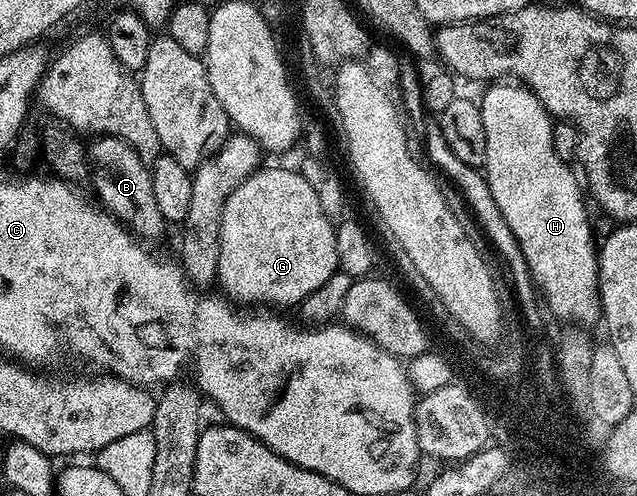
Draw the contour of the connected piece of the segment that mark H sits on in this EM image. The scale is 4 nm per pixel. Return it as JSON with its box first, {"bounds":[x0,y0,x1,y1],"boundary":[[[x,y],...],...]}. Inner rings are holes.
{"bounds":[479,81,601,325],"boundary":[[[499,81],[488,87],[491,88],[484,93],[483,99],[481,98],[479,112],[485,121],[485,174],[493,198],[519,242],[521,253],[527,258],[528,269],[532,273],[535,287],[545,300],[546,310],[551,310],[559,319],[568,319],[566,322],[571,325],[595,322],[598,324],[601,319],[601,255],[597,250],[597,239],[595,243],[595,235],[591,232],[591,219],[587,216],[587,207],[583,204],[584,188],[577,175],[575,180],[575,175],[571,172],[572,164],[557,157],[553,149],[552,116],[530,88],[518,82]]]}

